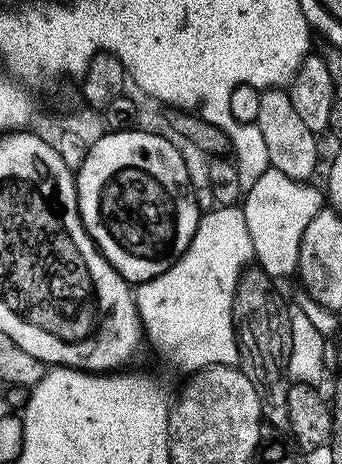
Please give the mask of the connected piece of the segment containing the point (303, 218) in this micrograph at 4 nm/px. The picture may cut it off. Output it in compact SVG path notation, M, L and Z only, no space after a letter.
M268 167L257 182L246 189L241 200L245 214L245 226L249 230L249 238L253 242L254 259L266 276L296 275L299 266L299 247L301 234L305 234L305 226L317 218L317 214L325 206L325 192L322 187L314 188L314 183L294 180L281 170Z

